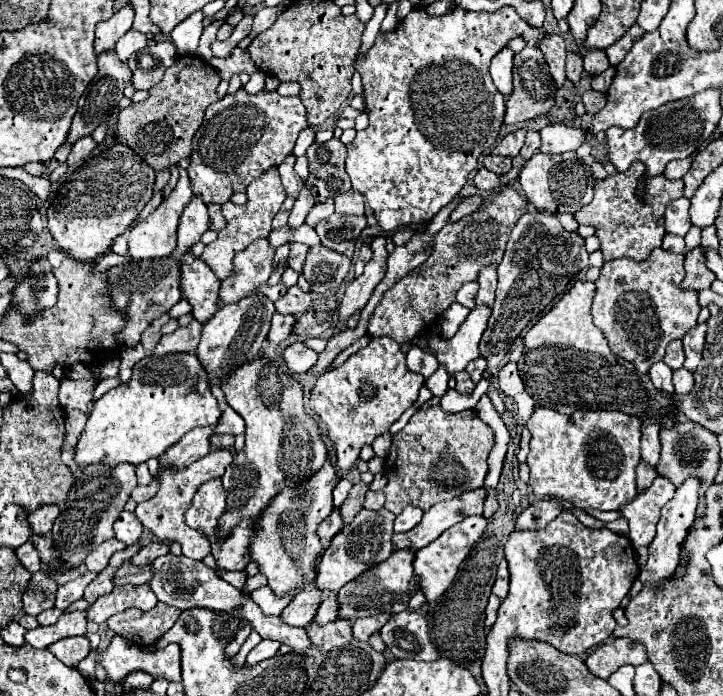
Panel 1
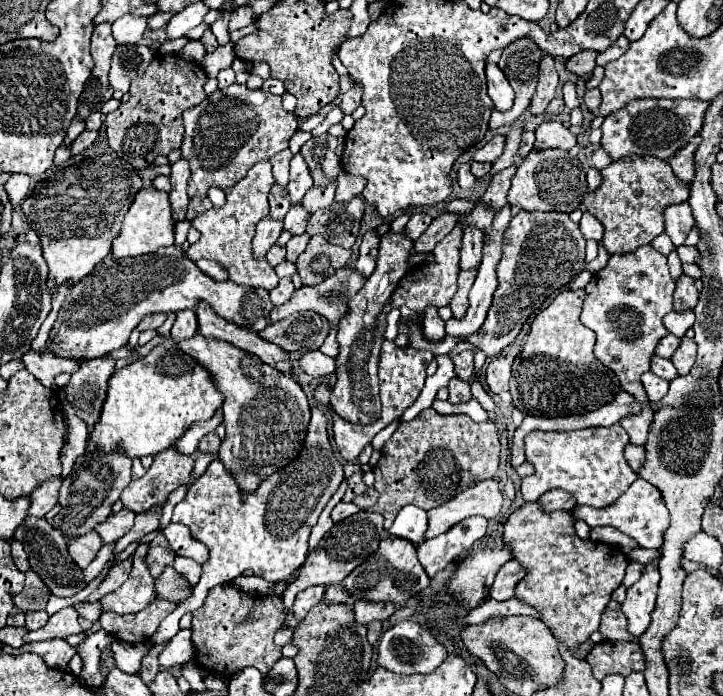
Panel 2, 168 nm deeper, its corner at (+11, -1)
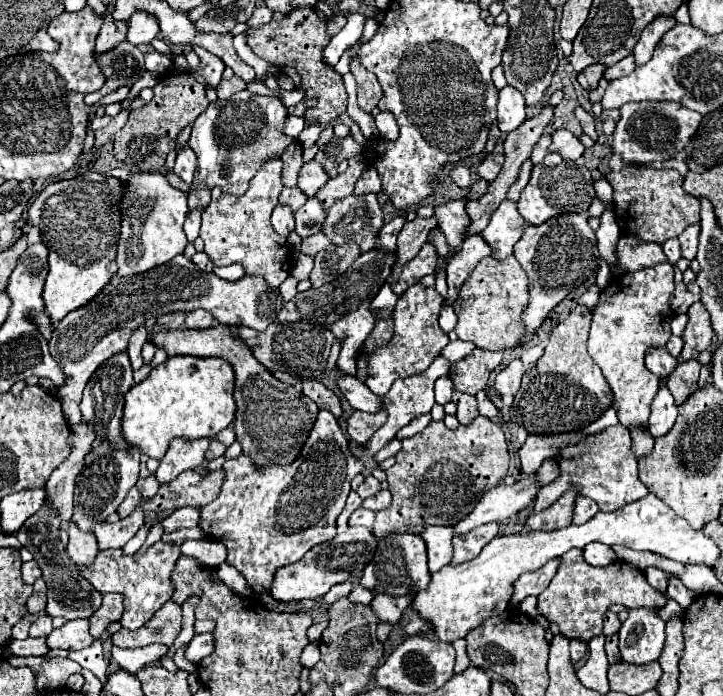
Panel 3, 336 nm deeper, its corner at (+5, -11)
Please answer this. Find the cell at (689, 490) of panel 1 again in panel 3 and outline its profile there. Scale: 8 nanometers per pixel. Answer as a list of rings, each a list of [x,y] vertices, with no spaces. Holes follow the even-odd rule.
[[[637,607],[637,609],[629,609],[629,617],[625,619],[621,631],[619,631],[619,651],[621,651],[621,659],[627,663],[649,663],[649,661],[657,661],[661,655],[665,643],[665,623],[659,617],[657,609],[651,607]]]

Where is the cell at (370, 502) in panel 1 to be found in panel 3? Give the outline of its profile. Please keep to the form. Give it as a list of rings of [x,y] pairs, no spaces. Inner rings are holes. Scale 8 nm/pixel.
[[[379,491],[379,495],[373,495],[373,497],[365,499],[363,507],[371,509],[371,511],[379,511],[379,509],[385,509],[389,503],[391,503],[391,493],[389,491]]]

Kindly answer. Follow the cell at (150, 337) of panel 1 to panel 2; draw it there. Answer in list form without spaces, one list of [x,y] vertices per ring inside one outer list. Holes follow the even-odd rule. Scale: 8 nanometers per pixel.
[[[155,313],[155,315],[147,315],[141,323],[139,323],[139,331],[147,331],[147,329],[157,329],[157,327],[161,327],[163,325],[163,321],[167,319],[167,313]]]

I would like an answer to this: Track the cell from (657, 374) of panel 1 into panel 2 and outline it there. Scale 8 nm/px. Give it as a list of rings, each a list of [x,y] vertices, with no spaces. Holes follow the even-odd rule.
[[[647,371],[647,373],[643,375],[643,387],[645,387],[645,391],[647,391],[649,401],[651,401],[651,403],[657,403],[657,401],[661,401],[661,399],[667,395],[669,381],[665,381],[665,379],[653,375],[651,371]]]

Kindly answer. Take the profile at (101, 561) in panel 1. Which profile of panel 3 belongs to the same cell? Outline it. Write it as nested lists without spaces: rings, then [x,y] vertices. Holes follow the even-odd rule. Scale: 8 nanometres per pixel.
[[[69,523],[69,531],[67,533],[69,533],[67,555],[73,559],[73,563],[83,565],[83,567],[91,567],[91,563],[99,555],[99,547],[97,547],[95,535],[79,531],[75,527],[75,523]]]

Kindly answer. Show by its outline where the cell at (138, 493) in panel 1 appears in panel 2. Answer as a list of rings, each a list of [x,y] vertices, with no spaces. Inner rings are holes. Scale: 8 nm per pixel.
[[[173,447],[157,453],[153,465],[147,469],[145,477],[131,481],[121,493],[125,509],[143,513],[153,505],[167,501],[169,493],[181,485],[193,485],[195,459],[191,455],[181,455]]]

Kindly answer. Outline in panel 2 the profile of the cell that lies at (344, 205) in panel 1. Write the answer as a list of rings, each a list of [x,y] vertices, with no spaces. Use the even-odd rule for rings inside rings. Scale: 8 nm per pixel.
[[[345,171],[339,173],[337,177],[337,195],[335,195],[335,201],[349,201],[357,195],[361,195],[361,191],[365,189],[365,177],[357,177],[357,175],[349,175]]]

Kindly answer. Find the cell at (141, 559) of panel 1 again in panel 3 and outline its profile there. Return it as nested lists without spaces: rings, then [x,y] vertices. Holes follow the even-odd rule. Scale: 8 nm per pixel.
[[[105,593],[101,607],[89,619],[89,623],[91,623],[89,633],[95,639],[99,639],[111,621],[121,619],[121,613],[123,613],[123,595],[121,593]]]

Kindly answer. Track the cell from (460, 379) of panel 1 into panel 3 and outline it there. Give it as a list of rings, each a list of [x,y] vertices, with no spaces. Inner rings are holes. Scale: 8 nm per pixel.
[[[455,391],[451,401],[457,405],[457,419],[459,419],[461,425],[471,423],[471,419],[475,419],[475,417],[479,415],[475,395],[467,395],[467,393],[459,393],[459,391]]]

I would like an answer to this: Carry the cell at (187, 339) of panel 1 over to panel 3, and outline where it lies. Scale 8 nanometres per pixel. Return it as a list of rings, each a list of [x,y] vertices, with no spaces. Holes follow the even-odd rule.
[[[197,309],[197,311],[191,311],[185,319],[185,327],[187,329],[209,329],[211,325],[215,325],[215,319],[209,311],[203,311],[203,309]]]

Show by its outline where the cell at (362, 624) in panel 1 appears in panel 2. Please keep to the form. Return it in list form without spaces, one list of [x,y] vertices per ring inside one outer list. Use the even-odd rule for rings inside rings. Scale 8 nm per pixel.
[[[355,601],[355,621],[357,623],[371,623],[371,621],[385,621],[393,615],[395,605],[377,605],[371,601]]]

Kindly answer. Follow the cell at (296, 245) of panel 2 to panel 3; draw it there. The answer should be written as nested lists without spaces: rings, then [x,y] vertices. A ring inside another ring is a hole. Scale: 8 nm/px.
[[[323,233],[309,235],[309,237],[305,237],[303,243],[301,243],[301,253],[315,257],[315,255],[317,255],[319,251],[323,251],[327,245],[329,245],[329,239],[327,239]]]

